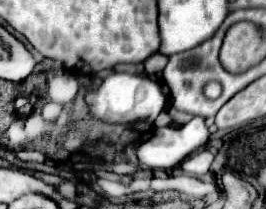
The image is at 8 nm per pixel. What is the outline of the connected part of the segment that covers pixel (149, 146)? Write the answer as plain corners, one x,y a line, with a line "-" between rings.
196,116
181,127
155,128
152,138
138,146
136,155
140,163
152,170
171,170
180,160
206,146
208,136
204,118

